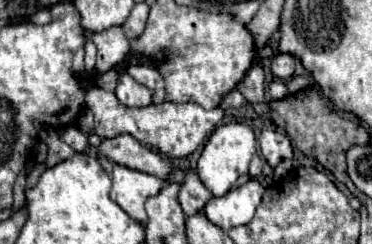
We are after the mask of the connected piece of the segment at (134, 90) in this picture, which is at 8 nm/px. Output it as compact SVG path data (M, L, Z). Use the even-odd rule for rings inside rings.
M120 74L118 86L116 86L116 96L128 108L142 108L142 106L152 104L154 92L148 86L134 82L134 78L130 78L128 74Z

